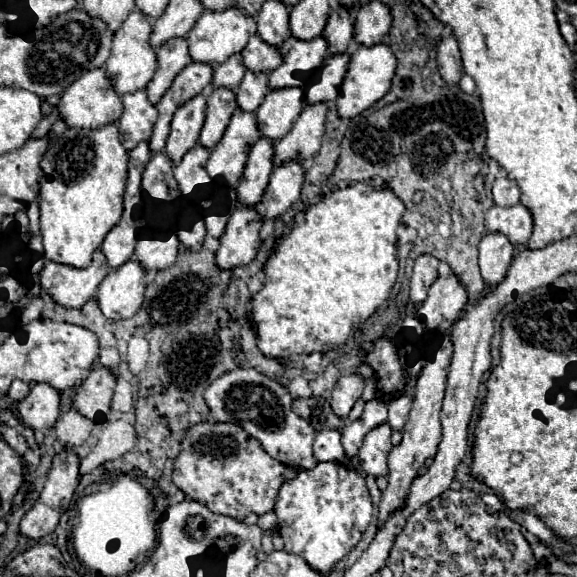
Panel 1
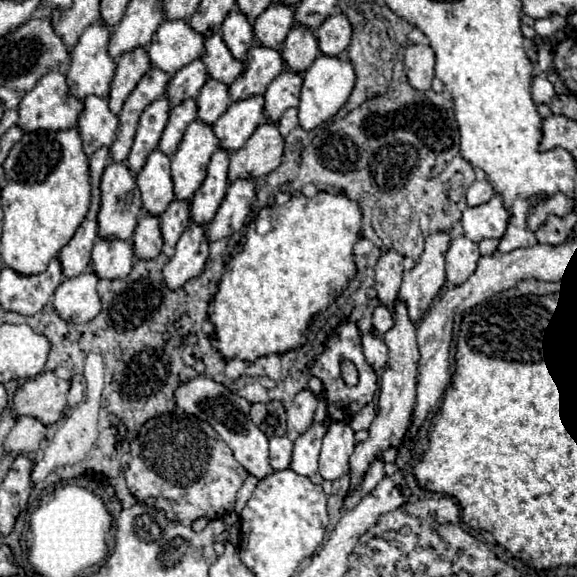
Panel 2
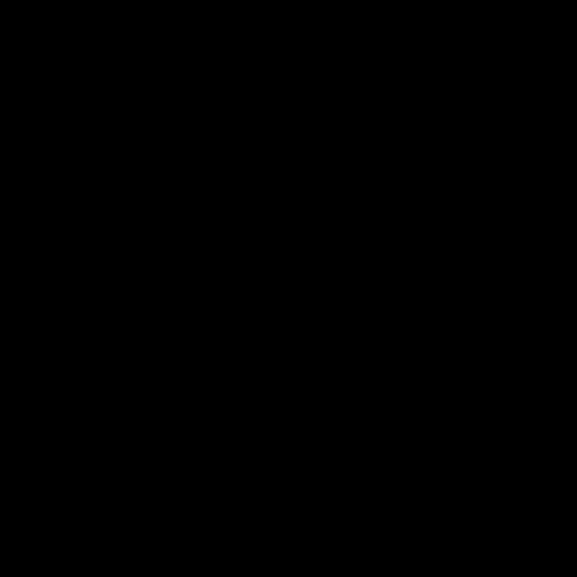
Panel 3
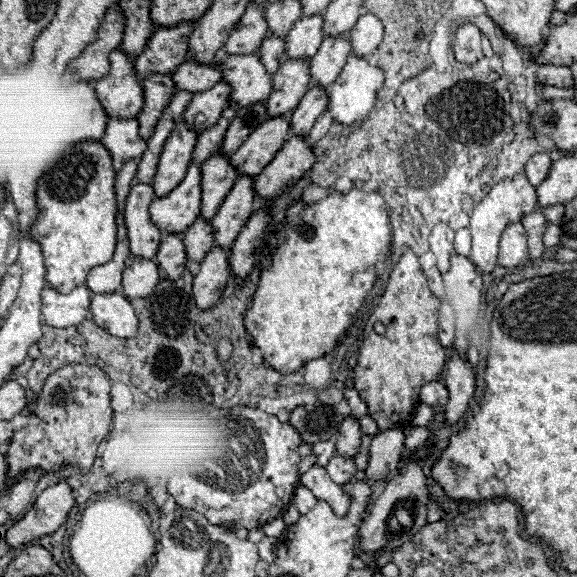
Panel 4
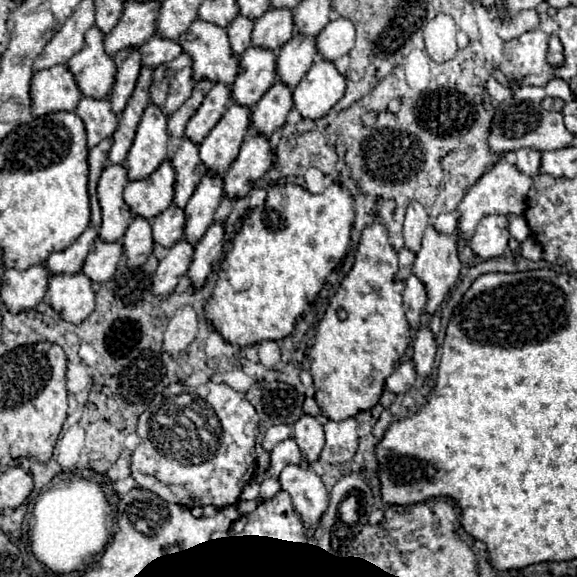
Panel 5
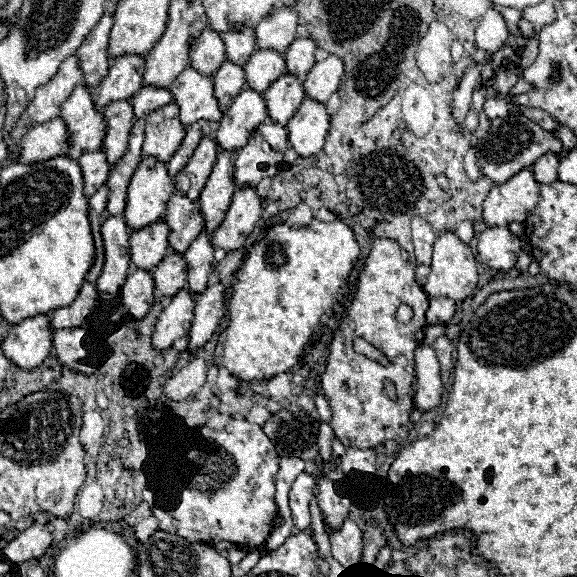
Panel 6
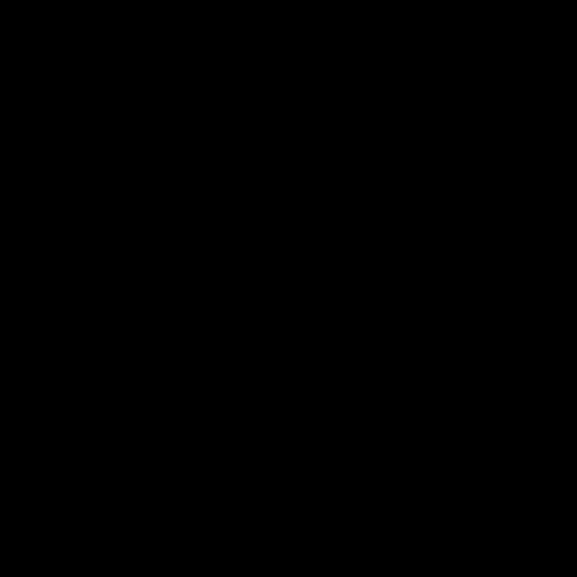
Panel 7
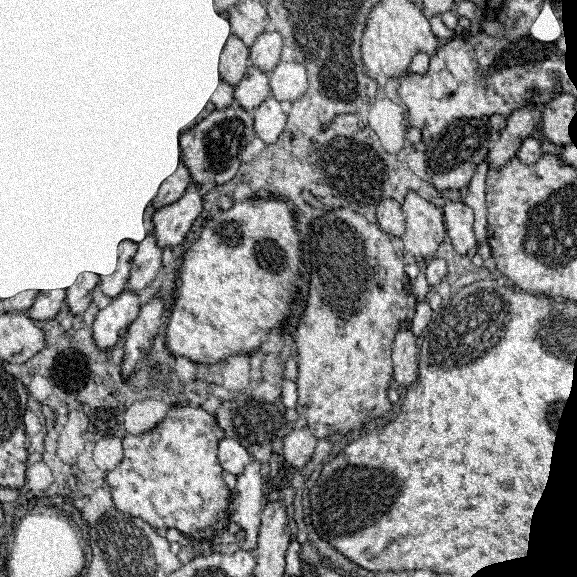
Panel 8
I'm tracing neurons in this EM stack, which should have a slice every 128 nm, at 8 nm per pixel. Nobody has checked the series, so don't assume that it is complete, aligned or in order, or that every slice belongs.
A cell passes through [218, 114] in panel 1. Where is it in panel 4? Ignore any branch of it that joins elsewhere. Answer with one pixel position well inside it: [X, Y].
[209, 142]

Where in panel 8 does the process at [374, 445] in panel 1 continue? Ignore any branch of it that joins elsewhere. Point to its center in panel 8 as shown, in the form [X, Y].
[300, 443]

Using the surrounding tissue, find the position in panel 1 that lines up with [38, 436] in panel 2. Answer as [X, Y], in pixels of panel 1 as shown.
[77, 441]

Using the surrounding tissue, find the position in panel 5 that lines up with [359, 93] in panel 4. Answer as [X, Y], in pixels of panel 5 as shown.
[336, 86]

